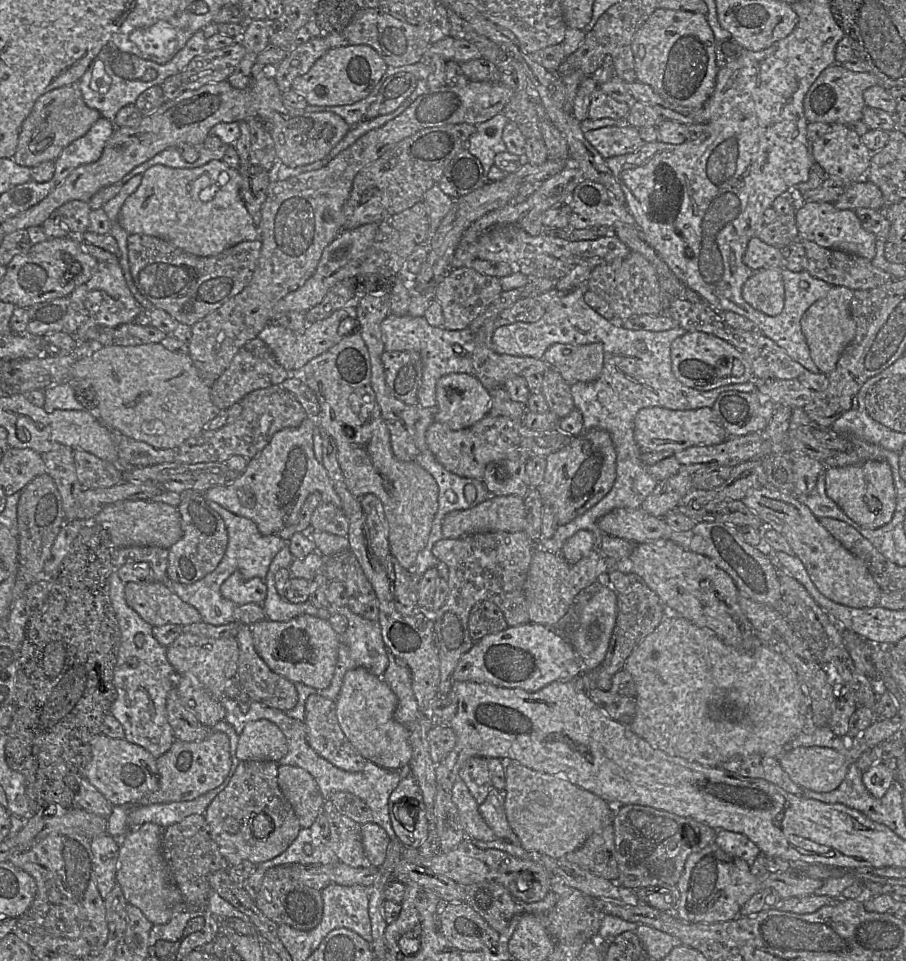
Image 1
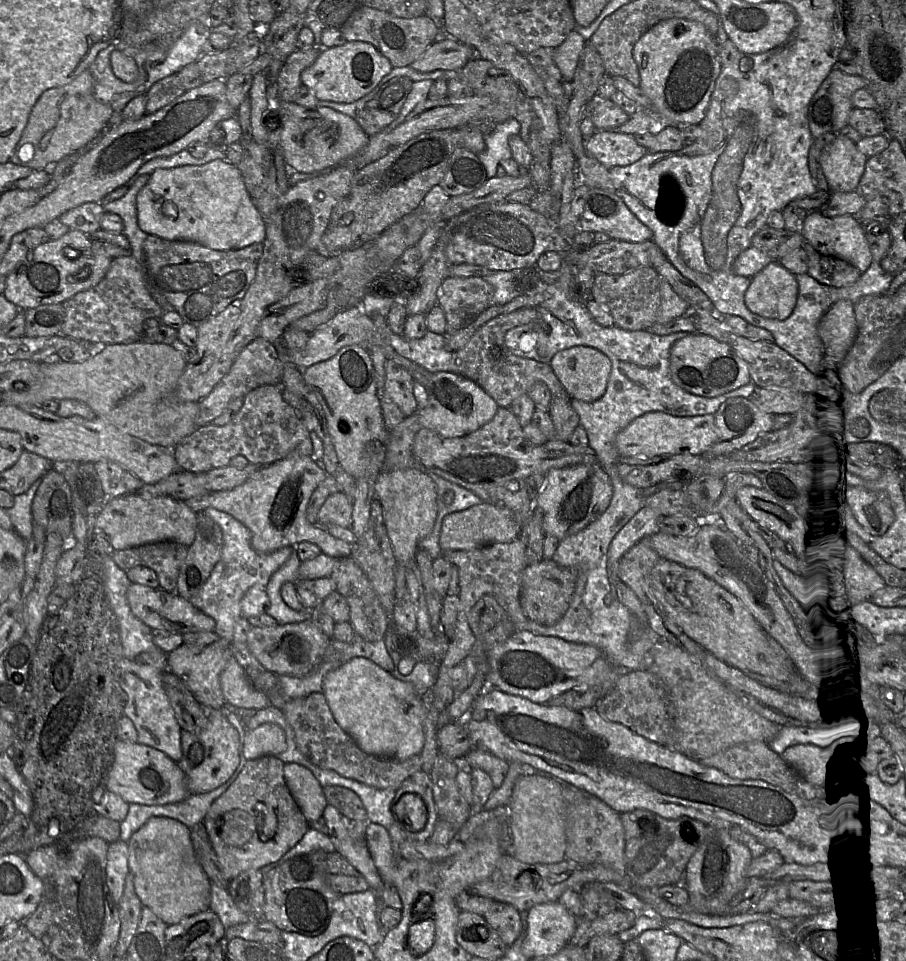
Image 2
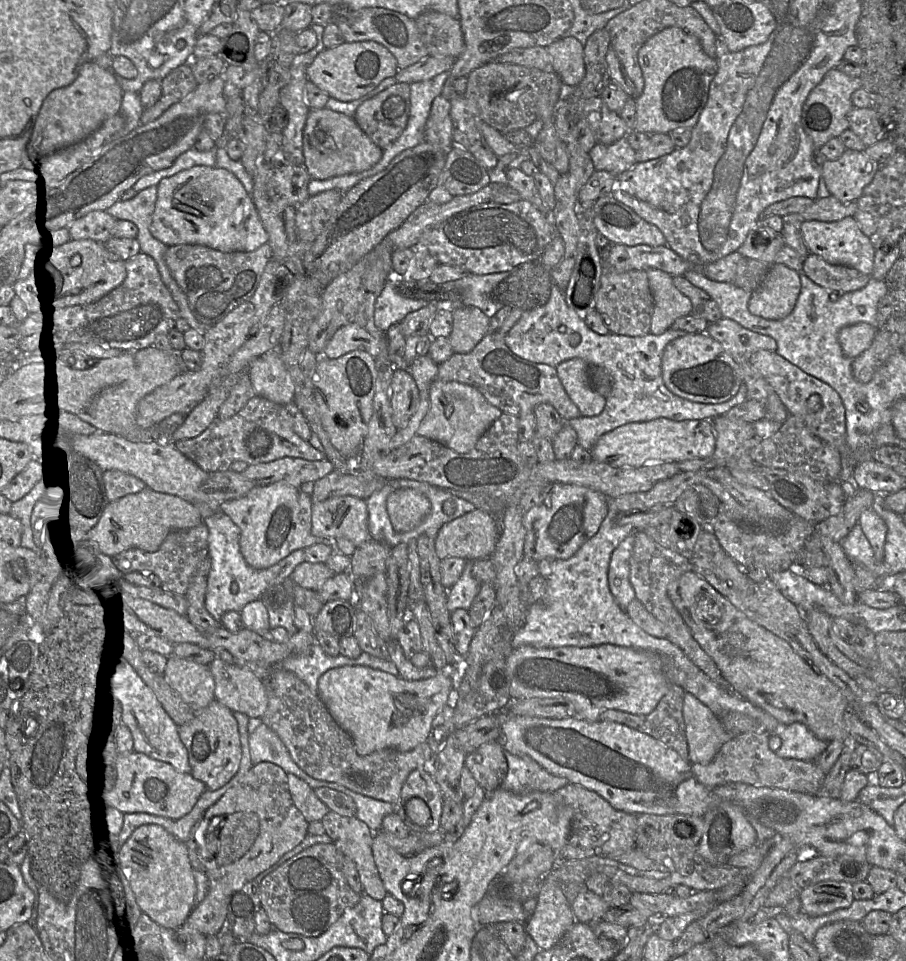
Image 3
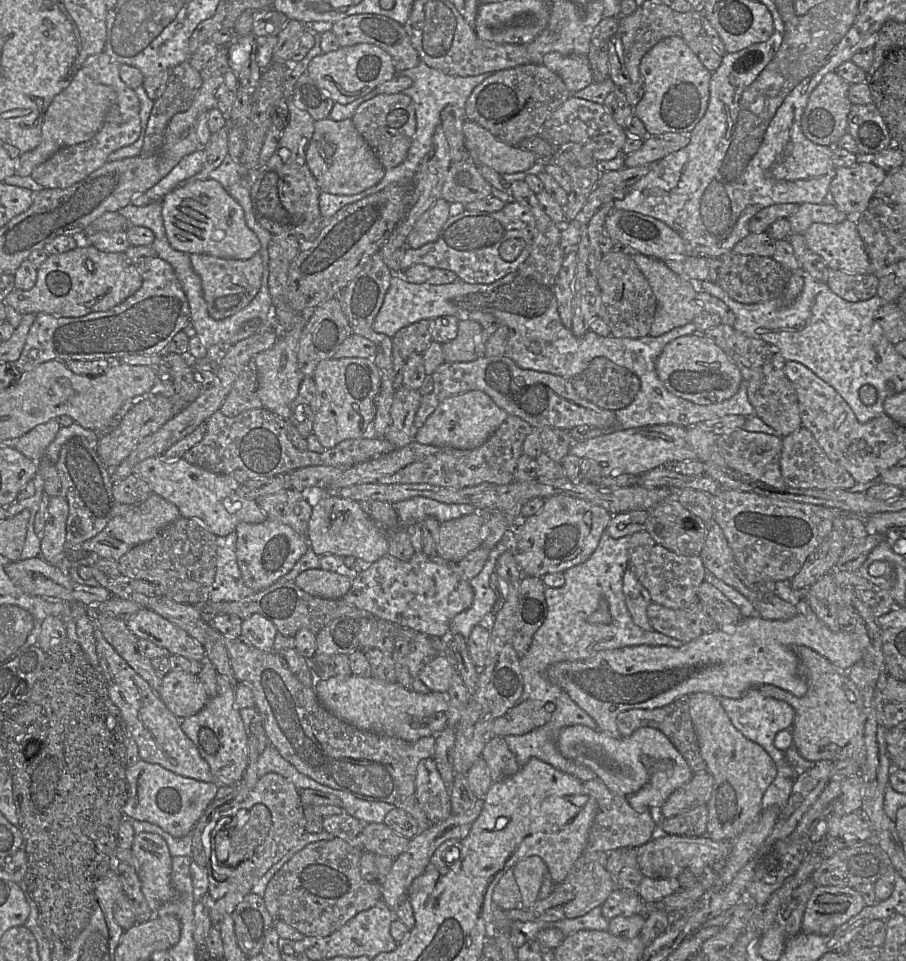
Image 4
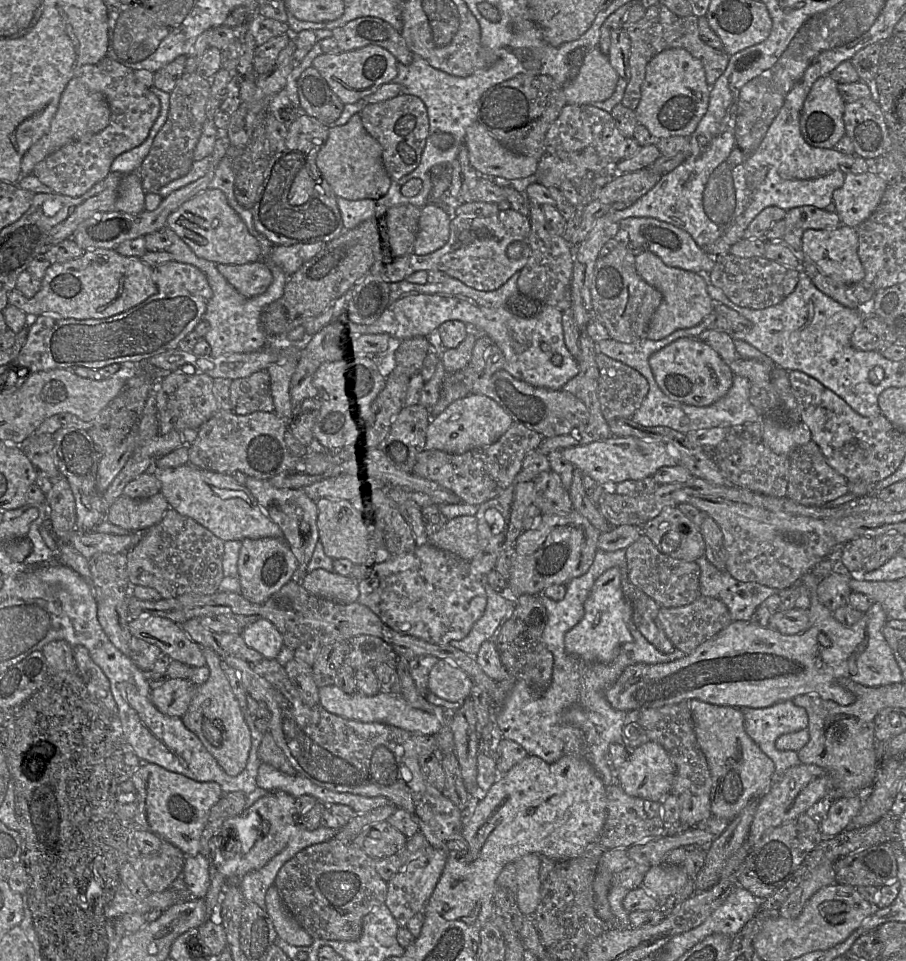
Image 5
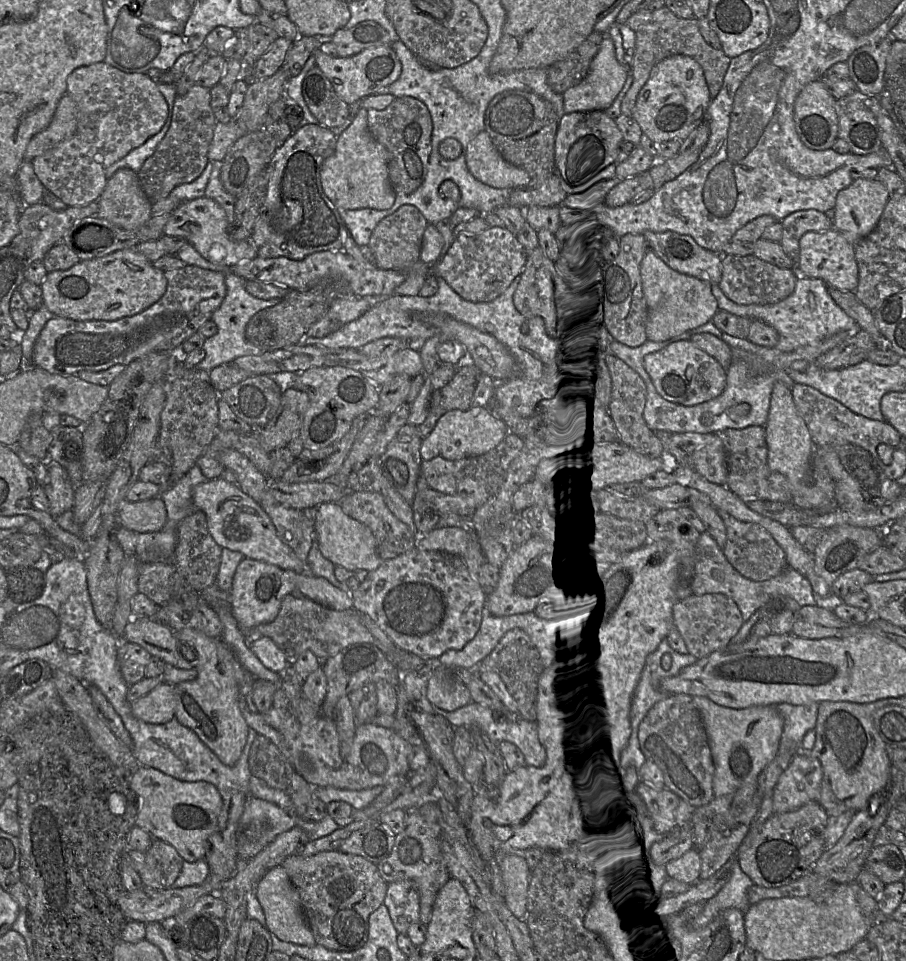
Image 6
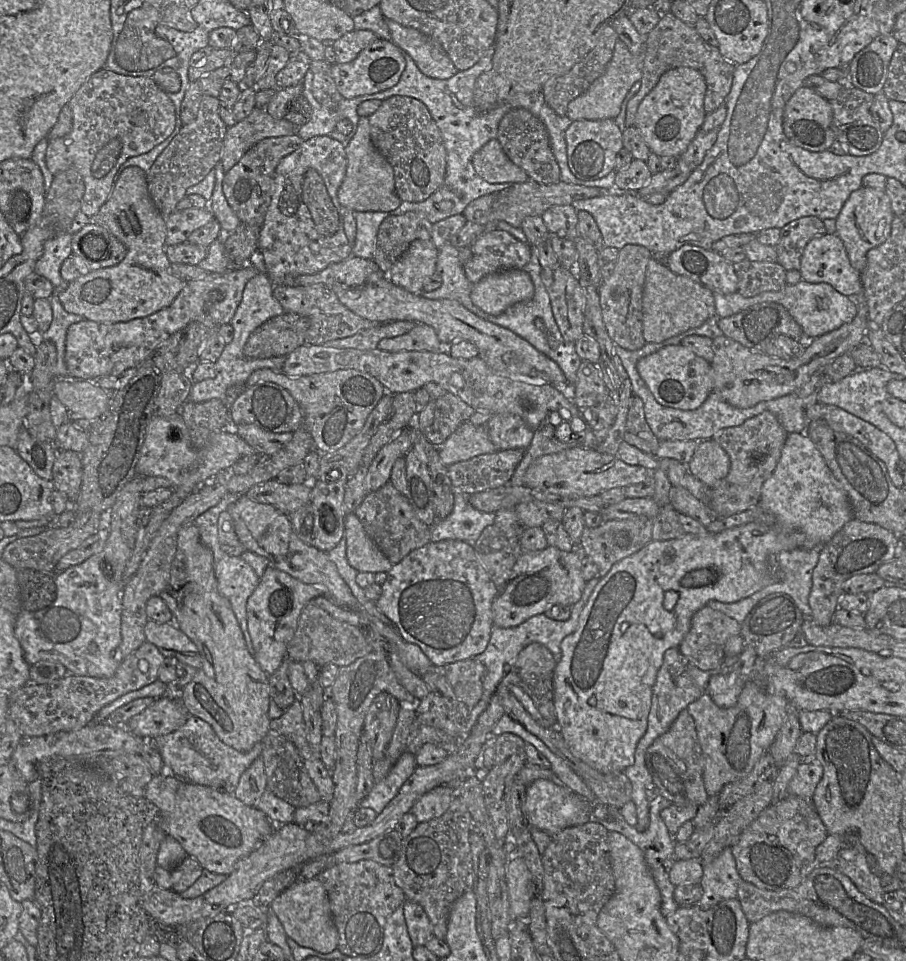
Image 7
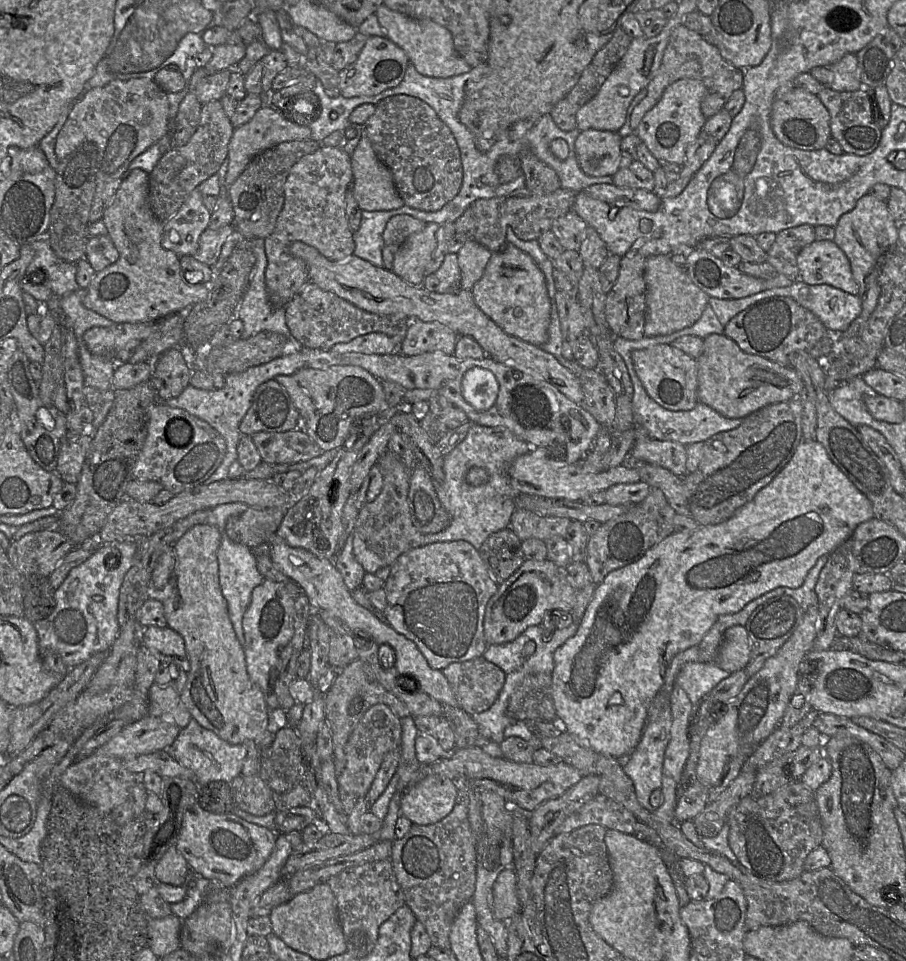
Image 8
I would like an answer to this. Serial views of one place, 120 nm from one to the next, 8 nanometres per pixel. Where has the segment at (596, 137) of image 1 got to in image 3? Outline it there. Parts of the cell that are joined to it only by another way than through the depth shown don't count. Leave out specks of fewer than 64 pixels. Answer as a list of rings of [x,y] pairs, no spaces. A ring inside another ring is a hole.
[[[627,137],[610,145],[596,143],[589,155],[595,170],[608,171],[615,175],[631,169],[636,164],[636,151],[630,146]]]

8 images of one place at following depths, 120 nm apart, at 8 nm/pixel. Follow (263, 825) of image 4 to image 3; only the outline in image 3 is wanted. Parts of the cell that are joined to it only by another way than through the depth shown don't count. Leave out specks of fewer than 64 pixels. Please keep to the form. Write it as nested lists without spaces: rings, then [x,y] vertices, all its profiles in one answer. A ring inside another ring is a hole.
[[[253,812],[223,815],[219,829],[217,863],[228,865],[244,856],[260,833],[260,820]]]

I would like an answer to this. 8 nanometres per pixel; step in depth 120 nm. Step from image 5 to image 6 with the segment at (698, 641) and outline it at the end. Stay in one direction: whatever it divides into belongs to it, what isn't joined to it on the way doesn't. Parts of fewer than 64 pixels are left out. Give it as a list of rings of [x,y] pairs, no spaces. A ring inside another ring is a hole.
[[[722,594],[691,595],[675,604],[672,614],[673,627],[680,633],[687,653],[697,660],[725,651],[744,623],[735,602]]]

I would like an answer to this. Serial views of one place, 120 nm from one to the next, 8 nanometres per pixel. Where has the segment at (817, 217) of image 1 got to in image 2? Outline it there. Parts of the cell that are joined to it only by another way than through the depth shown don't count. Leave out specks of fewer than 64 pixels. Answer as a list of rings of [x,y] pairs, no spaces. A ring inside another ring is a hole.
[[[819,210],[811,211],[804,219],[801,234],[804,240],[819,253],[843,259],[859,269],[861,273],[866,272],[873,261],[864,228],[856,216],[826,217]]]

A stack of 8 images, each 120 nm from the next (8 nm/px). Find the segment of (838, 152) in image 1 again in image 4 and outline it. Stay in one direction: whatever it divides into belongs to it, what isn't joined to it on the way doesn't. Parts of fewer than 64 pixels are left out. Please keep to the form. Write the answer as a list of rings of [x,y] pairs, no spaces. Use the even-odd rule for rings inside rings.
[[[861,158],[851,167],[837,168],[830,185],[835,206],[849,217],[856,217],[867,208],[886,174],[870,158]]]

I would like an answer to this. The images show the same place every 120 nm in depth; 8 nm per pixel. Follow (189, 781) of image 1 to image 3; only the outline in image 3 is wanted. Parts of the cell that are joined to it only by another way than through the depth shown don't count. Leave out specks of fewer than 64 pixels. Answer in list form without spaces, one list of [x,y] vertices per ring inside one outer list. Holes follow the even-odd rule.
[[[216,699],[206,708],[196,711],[195,717],[178,726],[179,736],[188,752],[191,775],[202,781],[207,790],[226,785],[240,768],[242,748],[234,713]]]

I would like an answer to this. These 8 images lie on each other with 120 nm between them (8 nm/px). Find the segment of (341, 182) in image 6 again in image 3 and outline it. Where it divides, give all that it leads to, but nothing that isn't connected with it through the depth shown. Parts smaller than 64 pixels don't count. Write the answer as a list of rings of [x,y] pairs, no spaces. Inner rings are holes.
[[[327,107],[310,109],[303,130],[303,155],[312,179],[326,180],[361,173],[376,165],[382,153],[383,150],[361,130],[353,117]]]

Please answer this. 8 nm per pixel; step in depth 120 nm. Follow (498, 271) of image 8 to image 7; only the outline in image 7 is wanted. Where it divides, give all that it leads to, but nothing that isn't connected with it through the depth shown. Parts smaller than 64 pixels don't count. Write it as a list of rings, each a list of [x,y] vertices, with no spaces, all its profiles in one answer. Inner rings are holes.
[[[521,268],[485,276],[473,285],[470,297],[485,313],[498,315],[514,304],[532,299],[534,293],[531,276]]]

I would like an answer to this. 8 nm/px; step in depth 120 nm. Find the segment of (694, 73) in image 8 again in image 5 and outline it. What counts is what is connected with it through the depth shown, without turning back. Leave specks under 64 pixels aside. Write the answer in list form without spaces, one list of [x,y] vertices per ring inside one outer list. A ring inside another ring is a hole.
[[[660,2],[646,9],[644,16],[631,25],[625,25],[630,39],[629,65],[631,78],[628,81],[622,99],[622,104],[635,111],[642,93],[642,84],[645,79],[646,66],[656,54],[670,48],[683,48],[692,56],[699,59],[704,67],[706,81],[711,87],[718,77],[725,71],[730,55],[724,50],[715,49],[704,43],[698,31],[698,17],[693,14],[678,16]]]

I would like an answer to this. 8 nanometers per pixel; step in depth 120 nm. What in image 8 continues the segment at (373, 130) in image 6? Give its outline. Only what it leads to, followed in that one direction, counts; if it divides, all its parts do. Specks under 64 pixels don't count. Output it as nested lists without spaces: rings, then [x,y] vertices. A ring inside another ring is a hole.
[[[404,94],[386,97],[376,104],[375,112],[364,124],[364,129],[378,159],[390,170],[405,206],[436,212],[459,193],[463,178],[459,147],[450,129],[428,104]]]

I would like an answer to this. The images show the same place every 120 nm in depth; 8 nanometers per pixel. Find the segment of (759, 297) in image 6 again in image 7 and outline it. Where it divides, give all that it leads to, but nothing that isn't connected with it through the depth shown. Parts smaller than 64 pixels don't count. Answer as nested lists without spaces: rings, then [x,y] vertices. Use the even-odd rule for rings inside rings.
[[[746,258],[733,263],[733,267],[738,279],[736,293],[743,297],[780,291],[787,285],[787,271],[777,262],[751,261]]]

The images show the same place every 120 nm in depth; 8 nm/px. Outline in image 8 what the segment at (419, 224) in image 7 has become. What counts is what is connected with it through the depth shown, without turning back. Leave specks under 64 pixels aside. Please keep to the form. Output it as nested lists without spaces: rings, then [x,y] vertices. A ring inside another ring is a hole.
[[[396,215],[389,219],[383,232],[383,268],[392,269],[395,254],[403,242],[412,234],[421,231],[427,223],[409,215]]]

